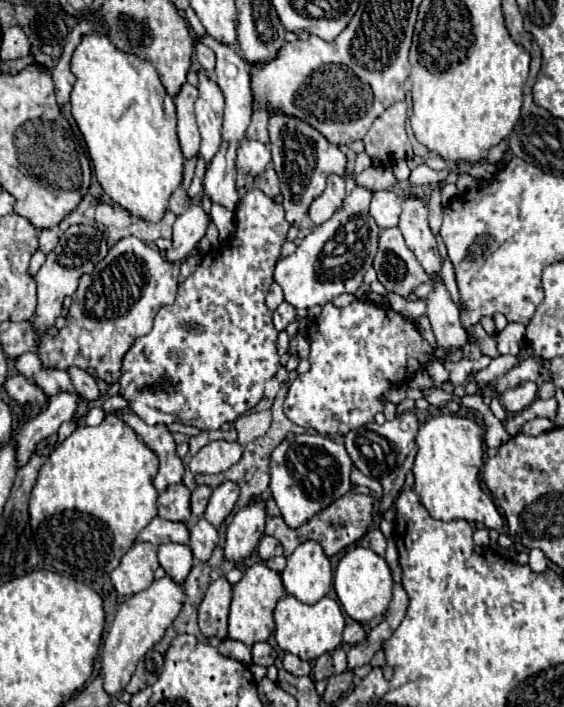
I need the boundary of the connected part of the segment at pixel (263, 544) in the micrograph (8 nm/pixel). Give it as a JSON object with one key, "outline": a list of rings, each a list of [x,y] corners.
{"outline":[[[264,535],[262,541],[260,541],[260,545],[258,545],[258,555],[260,555],[264,561],[270,559],[270,557],[274,557],[274,555],[282,555],[282,545],[280,545],[274,537]]]}

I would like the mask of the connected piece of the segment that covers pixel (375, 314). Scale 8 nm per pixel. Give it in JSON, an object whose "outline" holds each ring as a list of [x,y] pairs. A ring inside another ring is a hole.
{"outline":[[[360,299],[342,309],[326,303],[320,317],[308,327],[308,339],[310,371],[298,375],[292,381],[288,397],[284,401],[284,413],[296,425],[314,429],[320,435],[346,435],[350,429],[358,429],[358,425],[370,423],[374,415],[384,409],[384,401],[380,401],[378,397],[382,393],[388,393],[394,385],[408,381],[418,371],[418,367],[426,367],[432,357],[432,347],[422,335],[418,335],[414,321],[406,319],[386,305],[372,305]]]}

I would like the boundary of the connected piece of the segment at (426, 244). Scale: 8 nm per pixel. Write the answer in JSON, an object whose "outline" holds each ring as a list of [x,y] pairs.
{"outline":[[[404,199],[398,227],[406,239],[408,249],[416,255],[424,271],[430,277],[440,275],[442,257],[436,245],[436,237],[428,227],[428,209],[422,199]]]}

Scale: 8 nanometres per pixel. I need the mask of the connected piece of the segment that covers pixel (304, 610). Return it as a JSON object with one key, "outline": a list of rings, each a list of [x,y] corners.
{"outline":[[[286,595],[278,601],[274,611],[276,621],[276,641],[280,649],[302,657],[302,661],[314,661],[322,653],[332,653],[342,643],[342,629],[345,627],[344,613],[336,599],[322,597],[314,605],[300,603],[296,597]]]}

